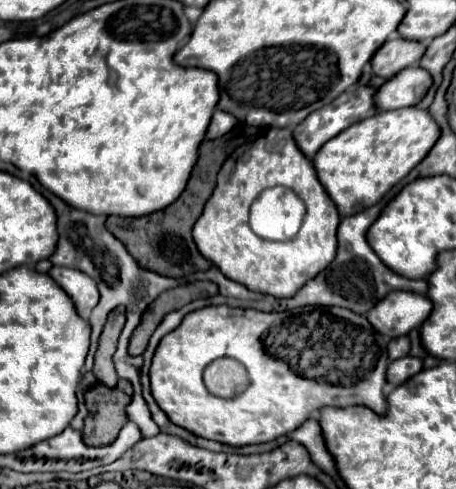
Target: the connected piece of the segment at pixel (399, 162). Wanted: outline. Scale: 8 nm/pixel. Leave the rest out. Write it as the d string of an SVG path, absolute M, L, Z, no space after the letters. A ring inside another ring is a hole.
M407 107L407 109L395 109L395 111L379 111L373 117L367 117L347 127L345 131L335 135L331 141L327 141L315 153L313 165L321 185L325 187L327 195L337 205L339 215L347 217L347 215L355 215L355 211L363 211L375 205L395 183L399 183L429 153L429 149L435 145L437 139L439 139L439 127L431 119L431 115L427 115L427 111L423 109Z

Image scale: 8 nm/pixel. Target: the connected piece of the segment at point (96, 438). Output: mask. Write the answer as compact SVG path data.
M119 381L115 389L97 385L85 393L85 405L89 409L83 429L85 445L109 445L117 437L119 429L127 423L125 407L131 401L131 391L131 383Z

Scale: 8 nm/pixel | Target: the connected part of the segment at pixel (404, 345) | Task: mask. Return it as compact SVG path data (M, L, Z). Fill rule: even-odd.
M397 337L397 339L391 339L389 343L389 361L395 361L403 355L409 353L409 339L407 337Z

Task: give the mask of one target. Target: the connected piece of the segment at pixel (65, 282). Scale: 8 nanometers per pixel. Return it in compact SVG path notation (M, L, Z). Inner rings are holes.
M51 267L49 277L55 279L55 283L73 299L77 313L83 319L87 319L91 309L99 301L99 291L95 287L95 281L91 281L81 271L75 271L69 267Z

